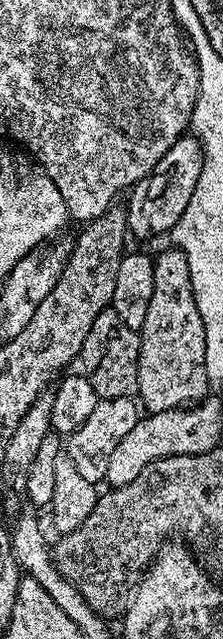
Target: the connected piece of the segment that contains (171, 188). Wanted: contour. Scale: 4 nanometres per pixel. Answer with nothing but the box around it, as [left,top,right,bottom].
[127,133,205,239]

